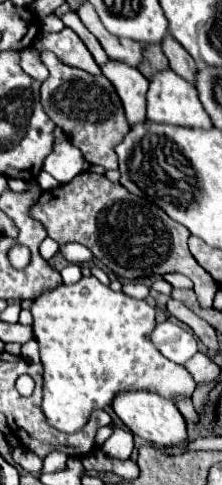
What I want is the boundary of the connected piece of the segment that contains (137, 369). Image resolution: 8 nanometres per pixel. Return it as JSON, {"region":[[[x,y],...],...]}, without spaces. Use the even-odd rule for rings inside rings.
{"region":[[[93,275],[83,277],[75,285],[59,285],[53,291],[41,293],[39,297],[33,299],[31,315],[33,315],[31,325],[33,337],[39,343],[39,355],[45,367],[43,413],[47,421],[63,433],[75,433],[83,429],[91,411],[111,405],[115,393],[121,391],[147,389],[167,399],[173,399],[173,395],[177,393],[191,395],[195,391],[193,377],[187,373],[187,369],[183,365],[165,359],[147,339],[147,333],[153,331],[155,327],[155,309],[147,301],[137,301],[123,293],[111,291],[107,285],[99,283],[99,279]]]}

